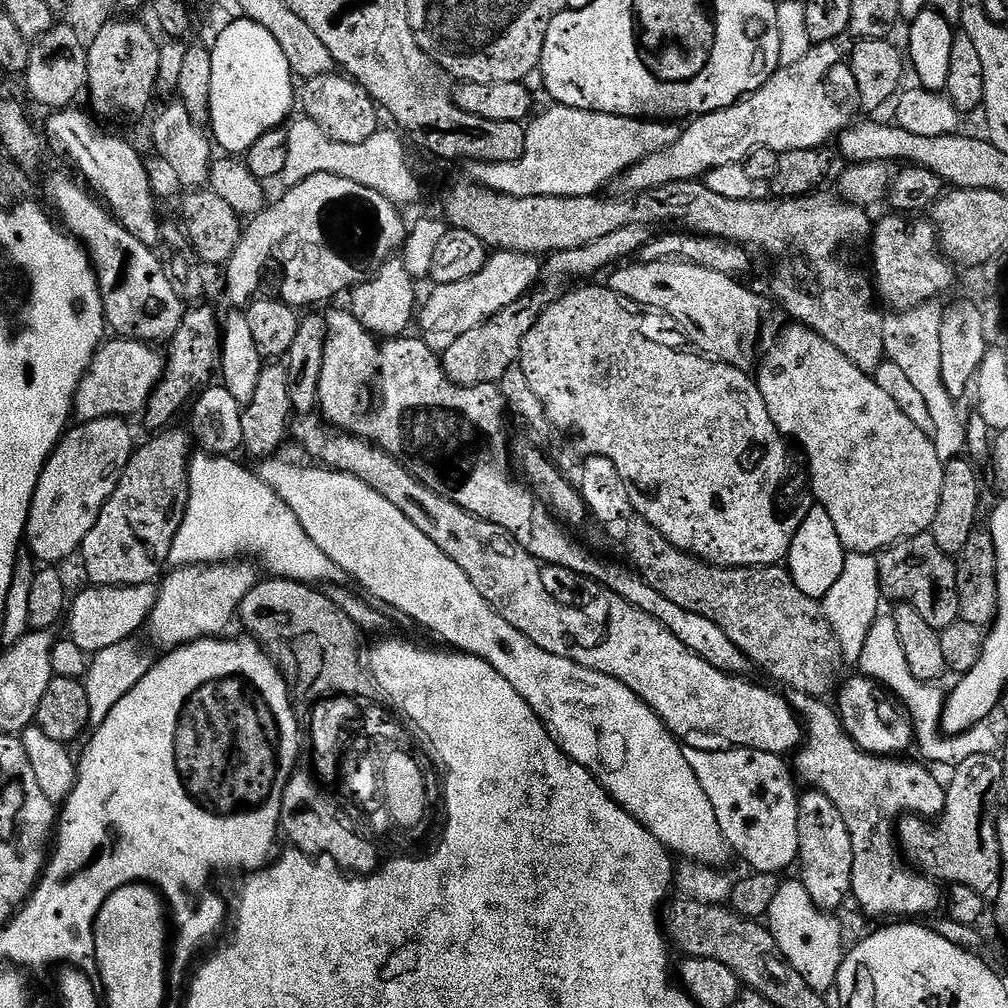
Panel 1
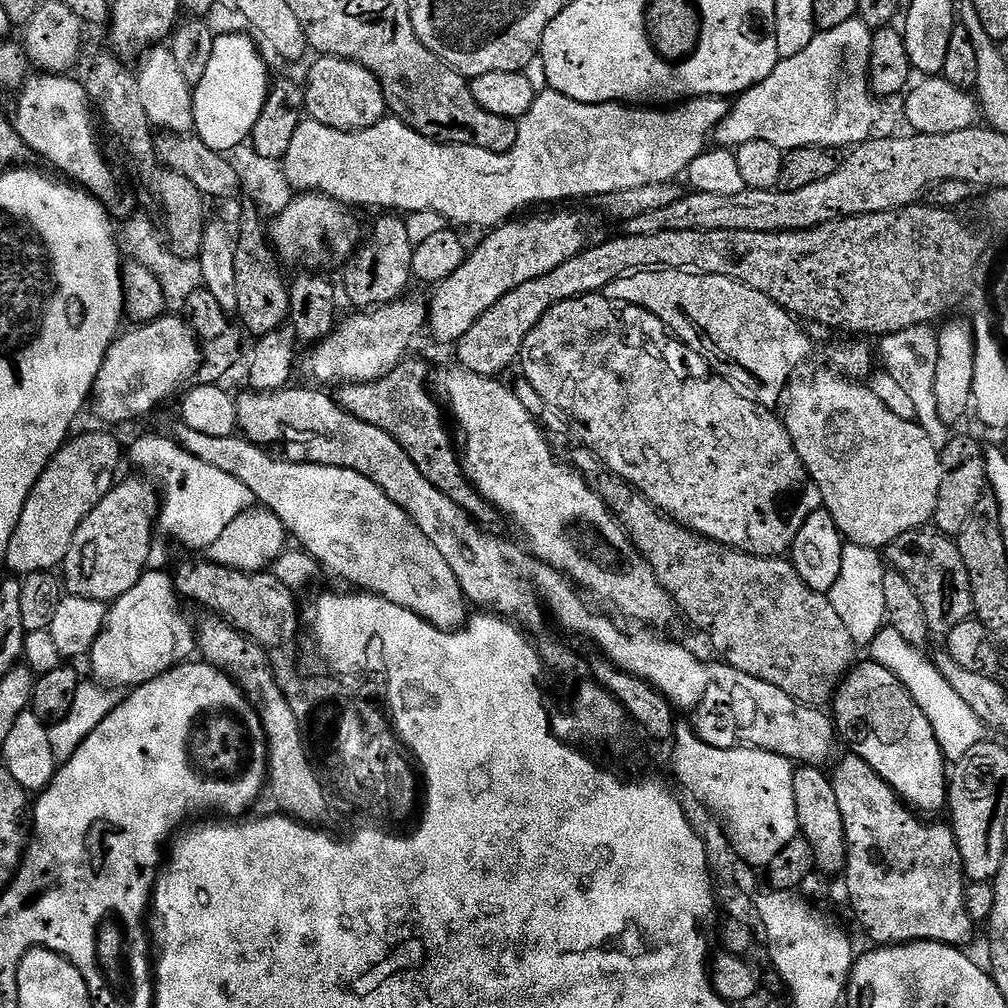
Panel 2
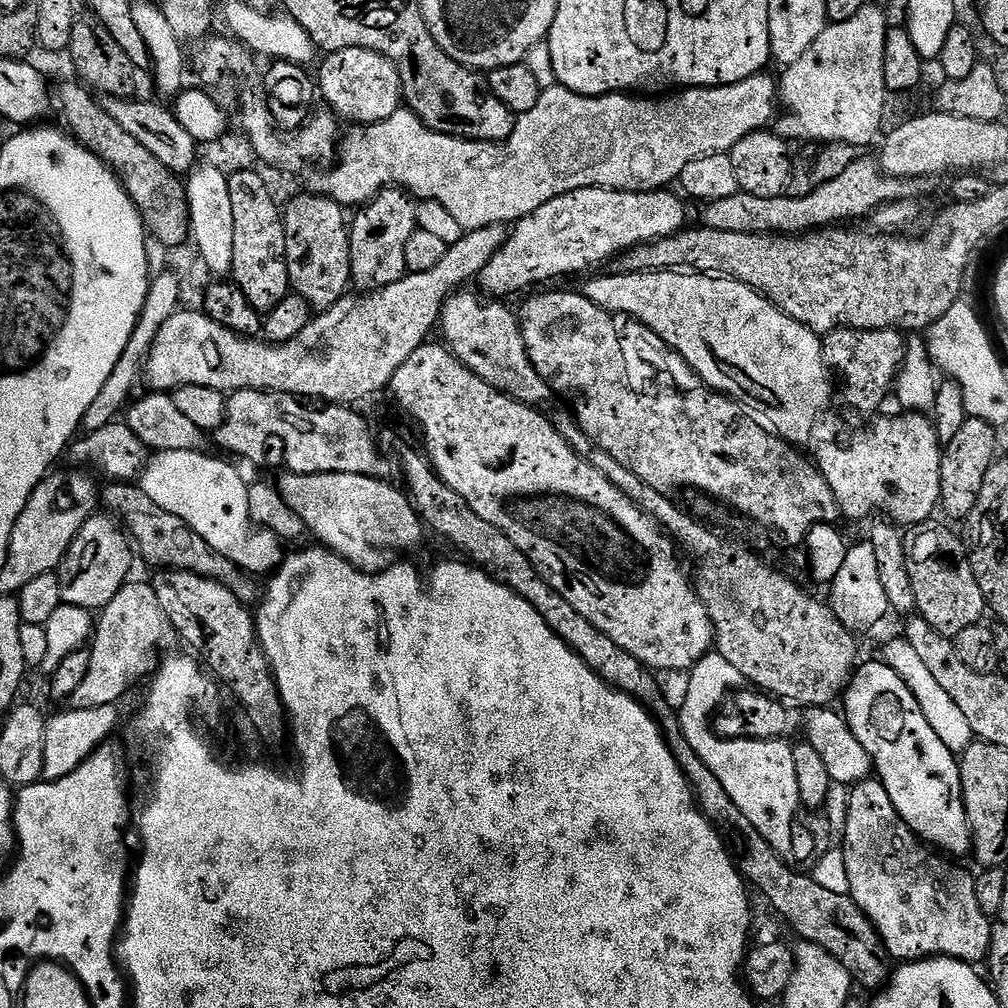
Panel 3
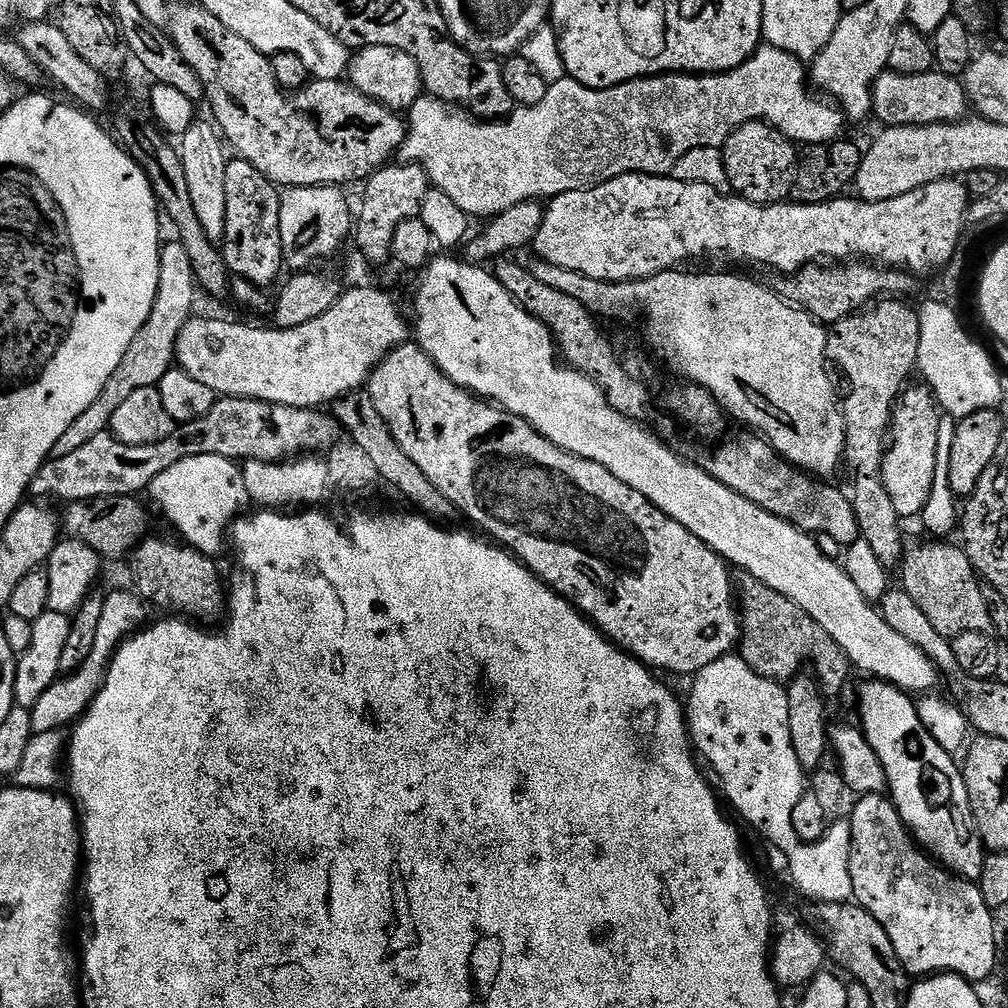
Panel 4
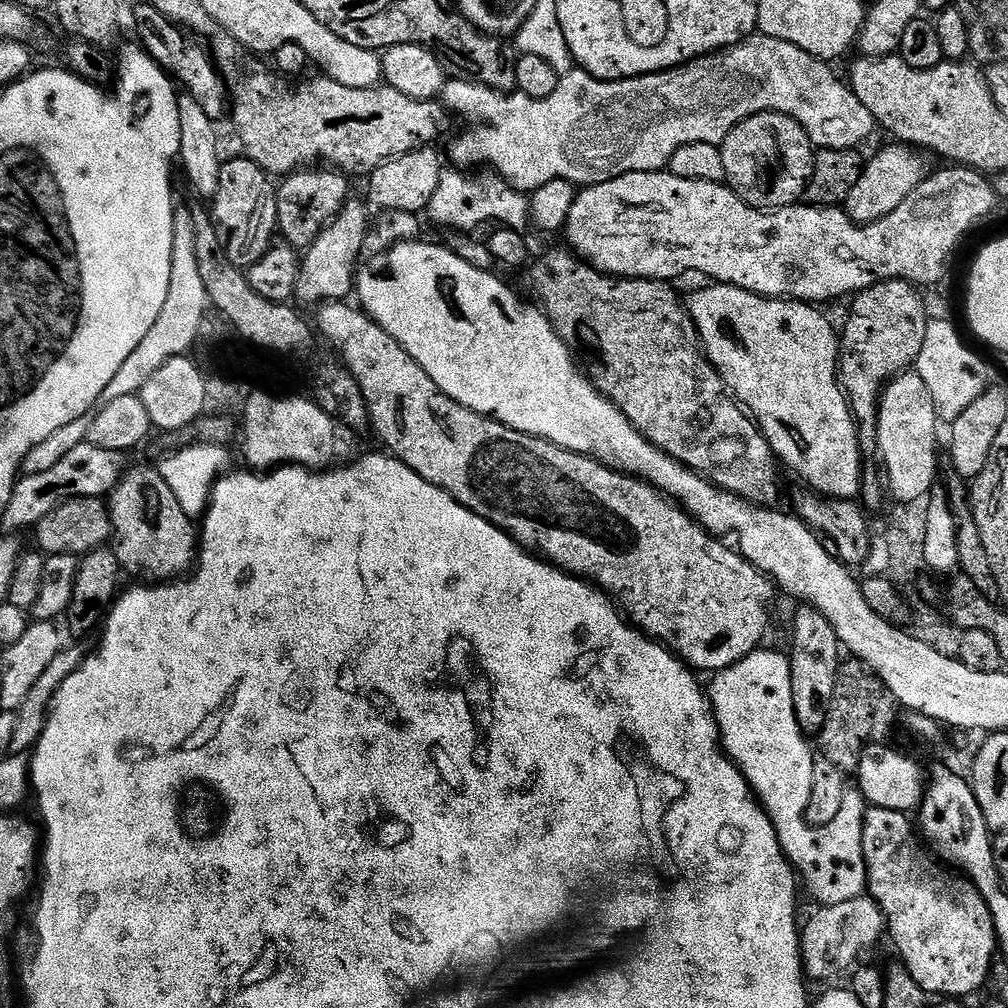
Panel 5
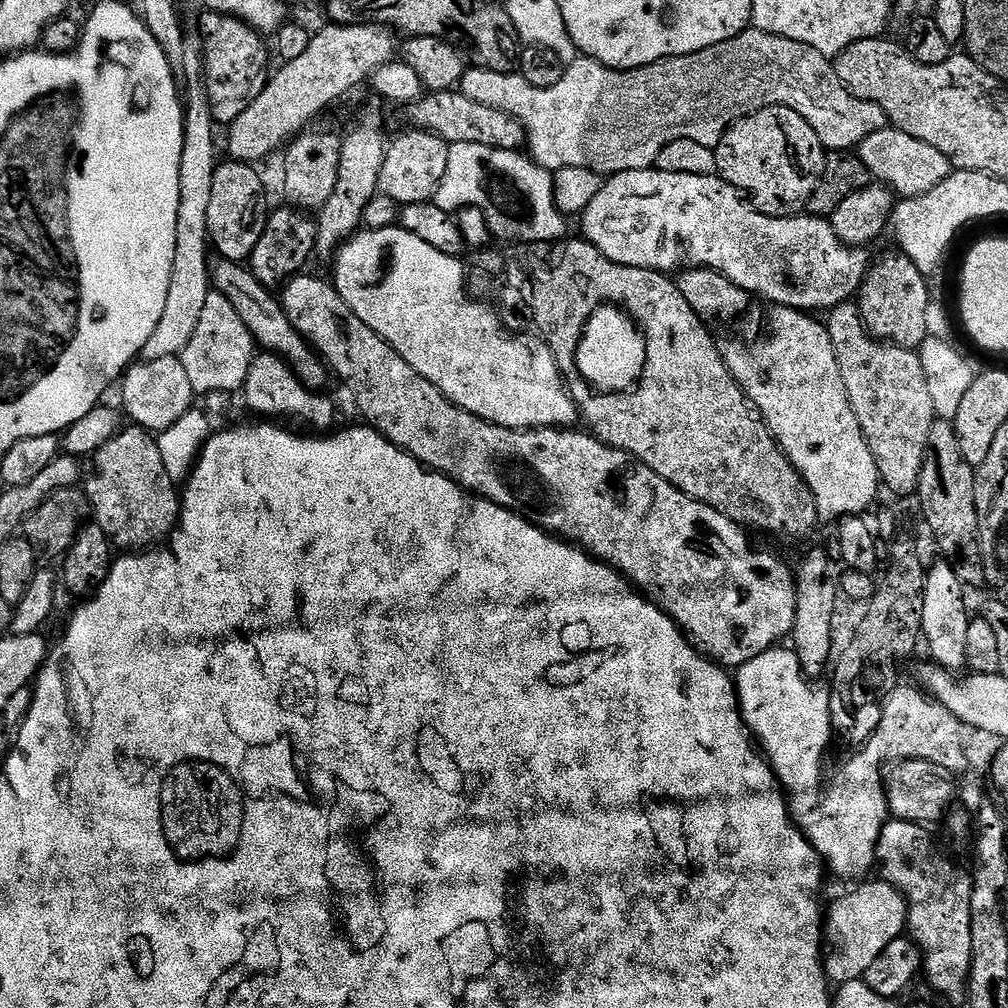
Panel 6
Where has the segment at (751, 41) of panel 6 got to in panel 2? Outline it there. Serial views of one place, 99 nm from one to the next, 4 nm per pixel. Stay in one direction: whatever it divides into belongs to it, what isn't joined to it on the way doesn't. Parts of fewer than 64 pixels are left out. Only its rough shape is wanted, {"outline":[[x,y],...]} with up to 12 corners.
{"outline":[[549,90],[508,152],[304,118],[300,194],[491,230],[671,184],[729,101]]}

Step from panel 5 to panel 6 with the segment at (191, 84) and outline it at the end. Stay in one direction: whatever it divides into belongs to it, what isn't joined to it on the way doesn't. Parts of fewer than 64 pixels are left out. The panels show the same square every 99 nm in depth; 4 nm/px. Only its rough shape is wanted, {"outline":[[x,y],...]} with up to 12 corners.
{"outline":[[201,11],[208,105],[235,122],[268,85],[268,44],[237,16]]}

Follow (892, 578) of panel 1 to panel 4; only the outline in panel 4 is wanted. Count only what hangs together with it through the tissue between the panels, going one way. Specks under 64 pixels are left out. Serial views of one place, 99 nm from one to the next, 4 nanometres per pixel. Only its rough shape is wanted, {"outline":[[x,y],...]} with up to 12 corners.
{"outline":[[909,543],[902,590],[949,638],[993,631],[963,547]]}

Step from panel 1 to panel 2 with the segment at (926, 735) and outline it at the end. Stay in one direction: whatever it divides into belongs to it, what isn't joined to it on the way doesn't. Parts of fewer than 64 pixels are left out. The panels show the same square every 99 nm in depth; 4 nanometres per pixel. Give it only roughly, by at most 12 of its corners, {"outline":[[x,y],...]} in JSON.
{"outline":[[885,626],[871,659],[910,690],[945,761],[985,743],[978,714],[935,663]]}

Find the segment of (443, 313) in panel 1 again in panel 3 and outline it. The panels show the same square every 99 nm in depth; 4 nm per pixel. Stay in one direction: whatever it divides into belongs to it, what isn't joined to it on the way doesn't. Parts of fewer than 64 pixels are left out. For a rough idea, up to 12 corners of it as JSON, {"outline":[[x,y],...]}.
{"outline":[[583,188],[516,221],[489,297],[685,227],[673,192]]}

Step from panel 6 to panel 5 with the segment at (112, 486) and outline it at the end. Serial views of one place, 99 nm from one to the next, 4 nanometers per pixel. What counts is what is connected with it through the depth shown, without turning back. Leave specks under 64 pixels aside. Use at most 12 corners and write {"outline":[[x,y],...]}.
{"outline":[[129,467],[106,503],[127,575],[193,571],[198,528],[159,467]]}

